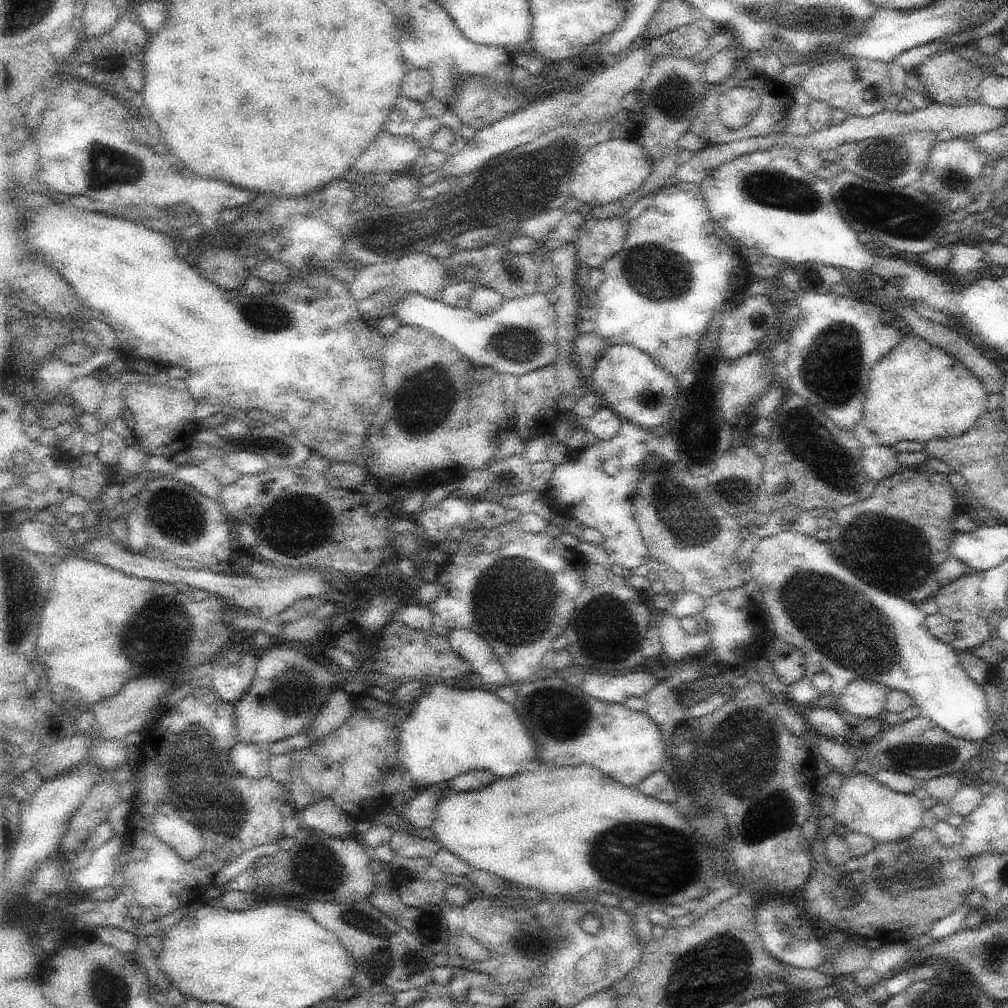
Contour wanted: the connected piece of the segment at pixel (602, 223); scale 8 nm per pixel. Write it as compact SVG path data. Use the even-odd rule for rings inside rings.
M626 217L586 220L575 242L581 266L601 268L622 248L629 226L630 221Z

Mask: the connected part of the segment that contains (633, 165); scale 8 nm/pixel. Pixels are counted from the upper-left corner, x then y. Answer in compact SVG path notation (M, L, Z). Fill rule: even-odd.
M632 138L610 139L586 151L573 170L569 193L571 198L592 206L607 205L638 190L650 173L651 159L638 141Z

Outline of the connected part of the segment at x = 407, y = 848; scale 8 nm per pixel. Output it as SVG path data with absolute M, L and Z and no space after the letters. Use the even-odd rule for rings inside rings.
M396 830L391 836L389 845L398 856L406 858L422 858L432 859L443 846L437 840L422 839L418 836L410 836L408 830L400 832Z

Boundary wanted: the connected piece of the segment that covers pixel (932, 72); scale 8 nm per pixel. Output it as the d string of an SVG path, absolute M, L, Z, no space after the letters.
M940 51L932 55L924 64L921 64L916 74L926 88L924 95L932 102L950 105L951 107L984 103L979 86L986 72L978 64L960 57L954 51Z

